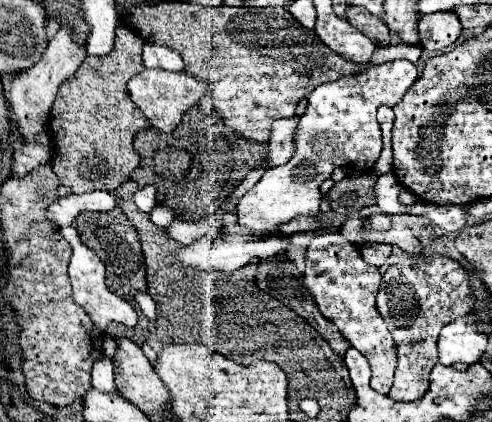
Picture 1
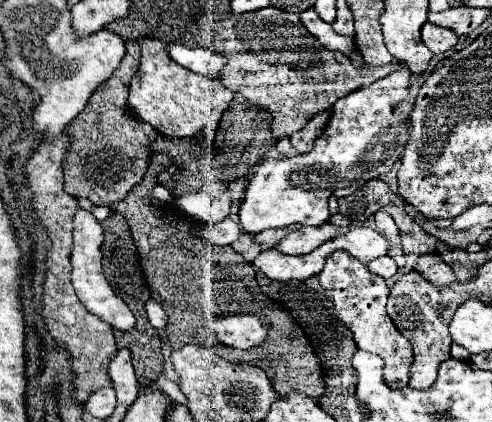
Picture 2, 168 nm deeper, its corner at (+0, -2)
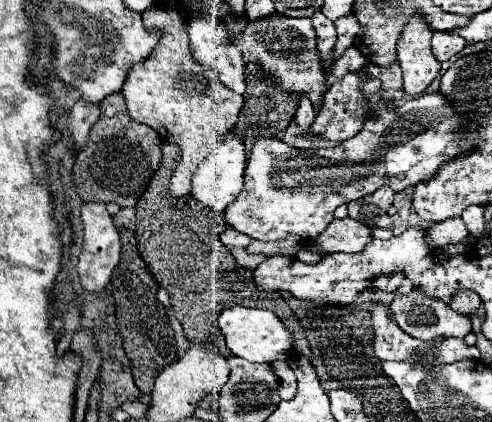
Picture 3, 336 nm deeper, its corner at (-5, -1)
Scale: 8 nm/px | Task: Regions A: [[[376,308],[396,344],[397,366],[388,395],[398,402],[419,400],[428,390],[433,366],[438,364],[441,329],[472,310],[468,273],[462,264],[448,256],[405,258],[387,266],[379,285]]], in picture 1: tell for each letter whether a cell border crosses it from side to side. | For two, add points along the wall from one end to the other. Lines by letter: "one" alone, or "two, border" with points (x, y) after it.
A: one

